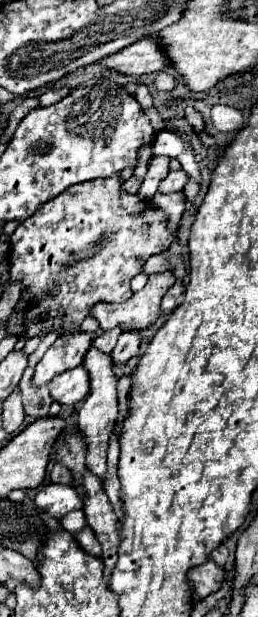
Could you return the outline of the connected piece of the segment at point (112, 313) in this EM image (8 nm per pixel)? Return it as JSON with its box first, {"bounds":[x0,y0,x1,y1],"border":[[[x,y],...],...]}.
{"bounds":[90,271,176,329],"border":[[[172,271],[150,275],[144,289],[136,291],[128,301],[122,303],[96,303],[90,315],[98,319],[100,327],[112,329],[114,325],[122,329],[146,329],[160,315],[160,301],[164,293],[176,281]]]}

